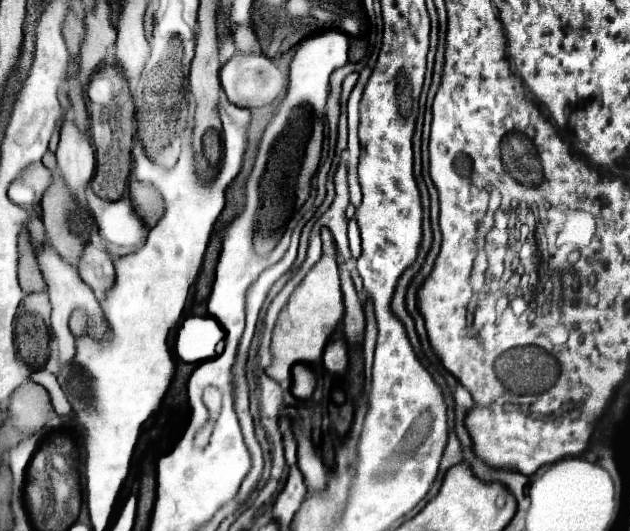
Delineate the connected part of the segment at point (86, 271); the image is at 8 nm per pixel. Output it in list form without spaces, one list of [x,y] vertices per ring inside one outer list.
[[[88,243],[84,247],[84,255],[80,257],[80,277],[94,289],[96,295],[104,293],[114,283],[114,267],[106,249]]]

